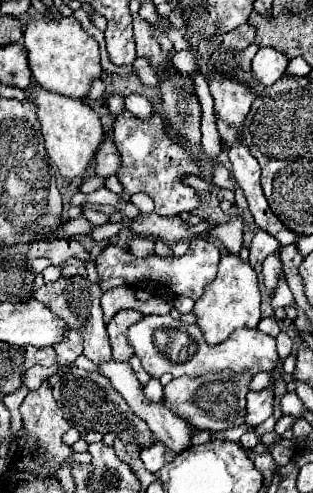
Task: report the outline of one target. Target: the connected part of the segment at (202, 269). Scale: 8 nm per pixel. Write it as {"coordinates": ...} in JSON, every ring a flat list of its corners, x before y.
{"coordinates":[[196,236,190,242,188,252,178,258,176,256,164,258,158,254,140,258,118,244,108,244,96,258,96,272,100,278,98,284,104,292,110,288,116,288,116,286,138,286,138,288,148,288,148,290,166,286,166,294,170,294,170,296,188,296,192,300,198,300,202,296,204,288,214,280,218,264,220,264,220,250,210,240]]}

